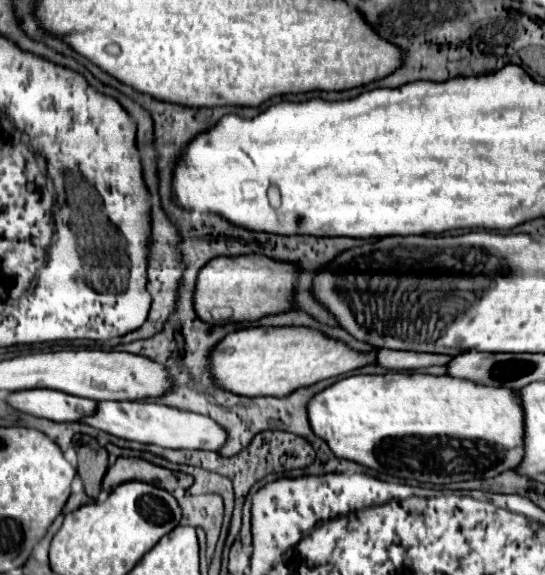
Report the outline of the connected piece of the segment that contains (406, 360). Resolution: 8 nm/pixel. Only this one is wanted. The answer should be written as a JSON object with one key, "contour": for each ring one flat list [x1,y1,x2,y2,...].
{"contour":[[378,350,376,352,376,362,382,368,388,370,418,370,418,368,428,368,434,364,448,364,450,356,442,354,420,354,420,352,388,352,388,350]]}

